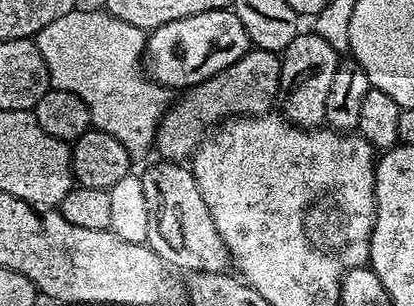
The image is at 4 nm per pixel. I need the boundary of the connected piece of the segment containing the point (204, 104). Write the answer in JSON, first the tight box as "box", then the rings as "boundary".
{"box":[155,50,281,162],"boundary":[[[250,50],[245,53],[239,62],[227,66],[219,74],[207,78],[203,83],[196,84],[194,88],[184,93],[182,100],[174,99],[170,103],[165,115],[161,117],[161,124],[157,128],[157,139],[155,141],[155,152],[158,152],[160,159],[165,162],[185,162],[197,151],[197,145],[205,139],[207,133],[214,126],[238,116],[263,116],[274,107],[279,96],[281,86],[281,57],[276,52],[262,52]]]}

